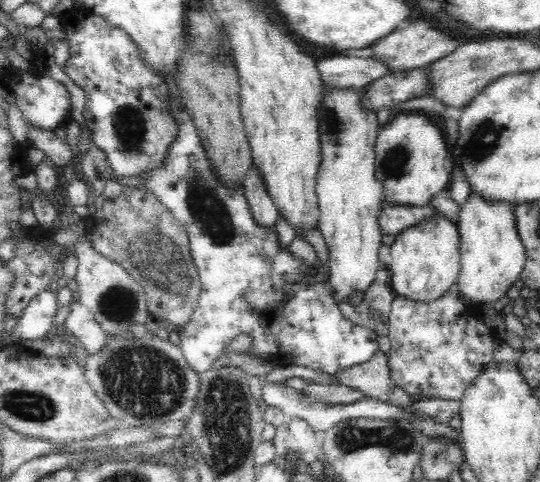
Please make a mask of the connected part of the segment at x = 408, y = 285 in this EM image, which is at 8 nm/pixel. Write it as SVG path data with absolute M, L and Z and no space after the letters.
M436 215L427 222L400 232L390 246L391 261L385 268L389 273L393 293L420 302L437 300L443 296L457 283L461 270L459 245L458 229L444 215Z

